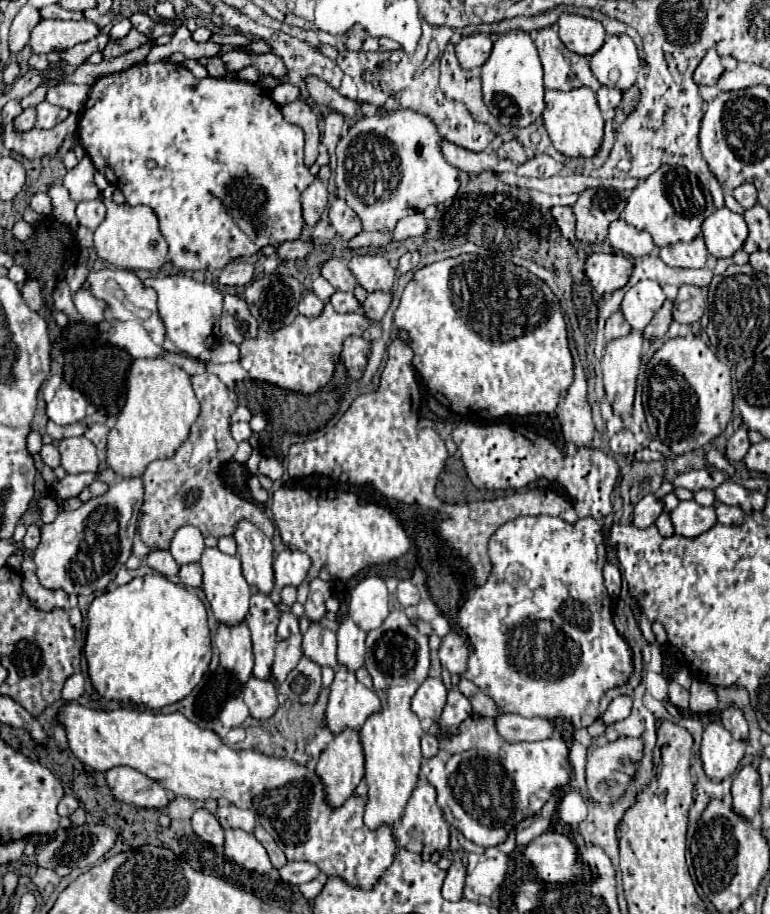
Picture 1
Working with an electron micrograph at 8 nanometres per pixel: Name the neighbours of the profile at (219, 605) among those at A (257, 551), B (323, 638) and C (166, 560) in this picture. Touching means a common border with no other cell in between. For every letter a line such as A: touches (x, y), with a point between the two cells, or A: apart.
A: touches (242, 570)
B: apart
C: apart

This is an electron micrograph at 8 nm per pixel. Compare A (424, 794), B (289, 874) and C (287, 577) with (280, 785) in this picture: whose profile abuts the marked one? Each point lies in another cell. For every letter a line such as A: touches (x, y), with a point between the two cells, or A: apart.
A: touches (395, 837)
B: touches (309, 862)
C: apart

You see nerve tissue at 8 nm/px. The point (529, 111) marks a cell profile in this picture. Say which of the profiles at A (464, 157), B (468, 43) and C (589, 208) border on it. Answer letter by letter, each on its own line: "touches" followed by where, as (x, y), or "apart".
A: apart
B: touches (488, 56)
C: apart

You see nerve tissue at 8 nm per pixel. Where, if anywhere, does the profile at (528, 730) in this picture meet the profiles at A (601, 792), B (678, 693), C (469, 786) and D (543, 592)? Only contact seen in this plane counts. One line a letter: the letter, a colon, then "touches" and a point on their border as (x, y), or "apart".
A: apart
B: apart
C: touches (519, 741)
D: touches (528, 717)

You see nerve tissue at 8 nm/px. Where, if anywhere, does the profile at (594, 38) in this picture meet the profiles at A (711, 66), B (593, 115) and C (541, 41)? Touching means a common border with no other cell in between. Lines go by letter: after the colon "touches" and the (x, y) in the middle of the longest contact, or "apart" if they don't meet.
A: apart
B: apart
C: touches (566, 46)

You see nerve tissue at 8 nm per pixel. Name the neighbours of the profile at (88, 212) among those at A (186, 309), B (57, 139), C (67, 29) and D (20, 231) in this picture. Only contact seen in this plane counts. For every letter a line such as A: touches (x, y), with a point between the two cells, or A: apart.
A: apart
B: apart
C: apart
D: apart

